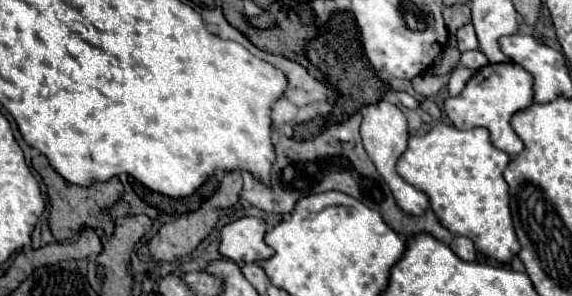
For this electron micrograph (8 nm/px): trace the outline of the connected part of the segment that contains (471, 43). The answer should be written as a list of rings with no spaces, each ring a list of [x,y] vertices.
[[[468,23],[468,25],[462,25],[460,29],[456,29],[456,33],[452,35],[450,33],[450,39],[456,39],[456,43],[458,43],[458,49],[460,51],[466,51],[466,49],[478,49],[478,39],[476,39],[476,35],[474,35],[474,27]]]

